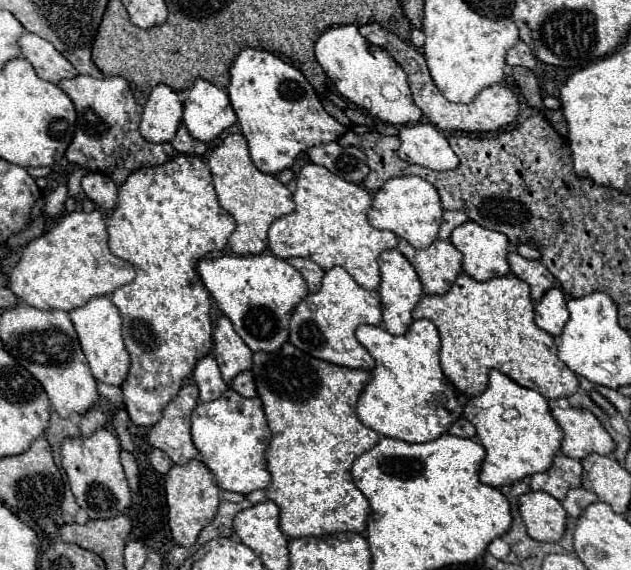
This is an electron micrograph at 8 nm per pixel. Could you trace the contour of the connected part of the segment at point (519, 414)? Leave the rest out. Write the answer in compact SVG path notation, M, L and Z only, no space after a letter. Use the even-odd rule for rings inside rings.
M491 370L489 384L483 394L469 398L463 416L475 426L477 438L485 448L485 460L479 480L487 486L505 486L551 466L553 456L559 452L563 430L553 420L547 398L539 392L515 384L505 374Z

